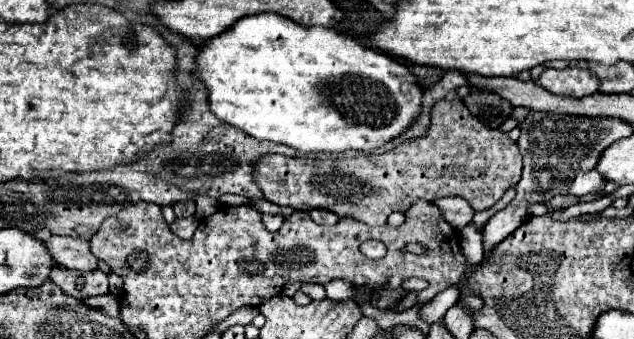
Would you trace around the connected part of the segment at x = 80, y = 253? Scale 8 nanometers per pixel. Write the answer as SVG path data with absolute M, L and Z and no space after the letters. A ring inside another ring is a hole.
M51 234L49 238L43 240L43 244L49 250L51 258L65 268L75 268L75 270L97 268L97 258L91 254L89 240Z

